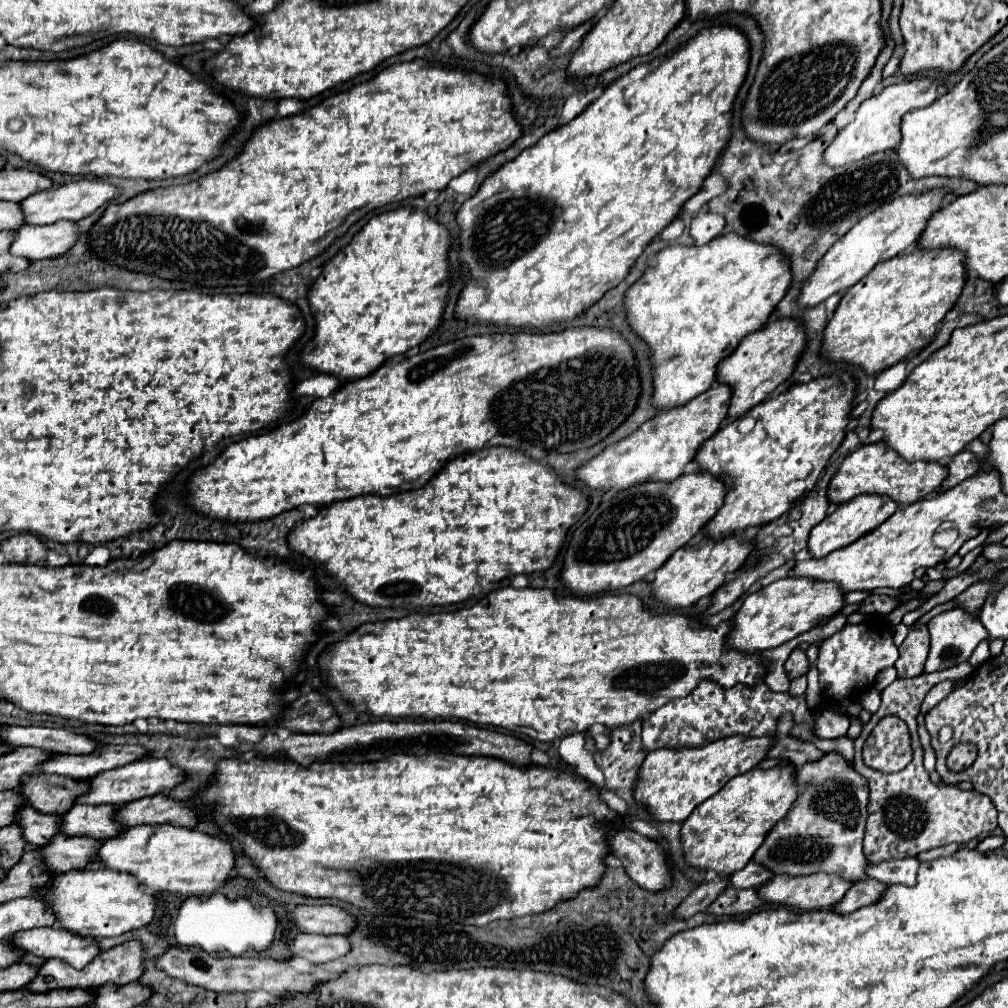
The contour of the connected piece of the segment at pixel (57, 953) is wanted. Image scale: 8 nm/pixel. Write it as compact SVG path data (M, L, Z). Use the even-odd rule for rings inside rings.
M33 928L13 936L11 940L19 950L37 954L43 958L59 958L81 970L97 954L99 944L95 938L77 936L63 928Z

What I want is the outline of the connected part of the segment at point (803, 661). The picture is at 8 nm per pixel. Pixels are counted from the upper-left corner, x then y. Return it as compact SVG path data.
M795 648L789 656L789 660L785 662L785 672L789 676L789 680L795 680L799 676L805 676L809 672L809 660L807 660L807 654L799 648Z

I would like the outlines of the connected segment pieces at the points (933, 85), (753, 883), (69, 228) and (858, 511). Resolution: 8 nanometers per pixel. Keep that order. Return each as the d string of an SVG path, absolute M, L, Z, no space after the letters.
M919 78L919 80L907 80L907 82L899 82L883 88L879 94L865 100L859 106L855 120L837 134L837 138L825 150L825 162L829 166L847 166L875 152L893 150L901 140L901 118L913 108L925 108L931 102L935 102L941 86L943 86L941 80Z
M751 860L743 870L733 872L731 886L735 886L735 888L757 888L757 886L765 884L767 880L771 880L773 876L775 874L771 870L767 870L765 866Z
M61 220L49 226L25 224L19 230L15 230L11 252L27 252L25 258L29 260L57 258L73 248L77 236L77 224L69 220Z
M857 496L853 500L849 500L849 504L841 504L835 508L835 512L831 512L823 522L819 522L811 534L809 534L809 552L813 554L813 558L823 558L833 550L845 548L851 542L859 540L861 536L865 536L867 532L875 530L879 524L883 524L889 516L895 514L897 510L897 502L889 500L889 496Z

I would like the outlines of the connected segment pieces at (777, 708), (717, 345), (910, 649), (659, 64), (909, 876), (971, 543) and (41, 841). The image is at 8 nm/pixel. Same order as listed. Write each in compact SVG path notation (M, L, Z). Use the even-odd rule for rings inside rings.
M703 680L687 698L677 698L659 710L655 710L643 722L643 748L647 752L665 746L701 746L709 740L719 740L721 736L773 736L777 718L783 712L793 712L795 722L809 720L813 724L813 714L807 708L805 696L793 698L787 692L777 694L767 688L765 682L757 682L755 688L737 684L729 690L717 686L711 680Z
M729 232L729 234L723 234L723 236L717 236L715 240L711 240L709 244L703 244L703 246L671 246L671 248L665 248L657 254L657 268L649 266L645 270L645 274L641 276L641 280L637 280L629 290L627 290L627 296L625 296L625 308L627 308L627 322L629 326L651 346L653 350L653 364L655 364L655 398L653 398L653 404L659 408L659 410L667 410L667 408L673 408L673 406L681 406L681 404L687 404L691 398L699 396L701 392L709 390L711 384L717 380L717 366L723 358L731 356L735 352L735 348L739 346L739 342L759 330L761 326L767 324L771 312L775 310L775 306L781 302L781 298L785 296L789 284L791 284L791 268L789 268L789 260L785 258L785 254L779 250L779 248L773 248L773 246L763 246L763 244L757 244L749 238L743 238L739 236L737 232Z
M927 626L909 628L907 638L899 646L899 660L895 662L895 668L899 672L899 678L915 678L923 674L923 664L929 654L929 632Z
M725 24L705 28L687 44L683 44L677 52L639 64L637 68L633 68L631 72L627 72L625 76L609 84L605 92L593 104L589 104L589 108L585 108L577 118L573 118L569 124L555 128L553 132L543 136L535 146L523 150L513 162L507 162L495 174L491 174L481 184L477 194L471 196L457 212L457 224L461 228L459 262L467 268L469 282L465 284L461 292L455 312L461 318L475 318L481 324L541 328L545 324L573 320L577 314L589 308L589 304L597 302L609 288L615 288L629 274L629 268L641 256L645 246L655 236L659 236L677 218L683 204L701 190L703 180L711 174L717 158L721 156L723 148L731 140L733 102L737 98L741 84L745 82L745 76L749 70L749 58L751 58L751 46L749 46L747 36L739 28L725 26Z
M901 858L901 860L885 860L881 864L867 864L867 876L885 884L915 884L915 874L919 868L917 858Z
M983 528L983 530L981 530L980 534L977 537L968 540L963 544L963 546L961 546L961 548L958 551L958 555L961 558L963 558L968 552L979 546L981 543L983 543L987 538L988 534L989 529Z
M27 806L19 812L19 822L23 828L23 836L31 846L45 846L53 840L53 836L59 832L61 816L59 814L41 814L35 808Z

